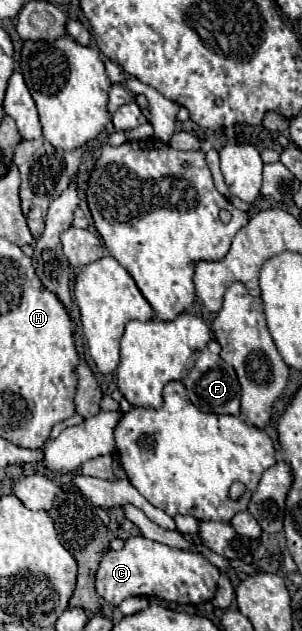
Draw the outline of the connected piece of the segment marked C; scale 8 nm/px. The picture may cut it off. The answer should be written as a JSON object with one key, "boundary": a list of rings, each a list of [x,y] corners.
{"boundary":[[[130,536],[118,552],[106,552],[96,572],[96,592],[112,606],[130,596],[154,596],[176,604],[202,604],[214,598],[218,568],[202,554],[176,550],[144,536]]]}

